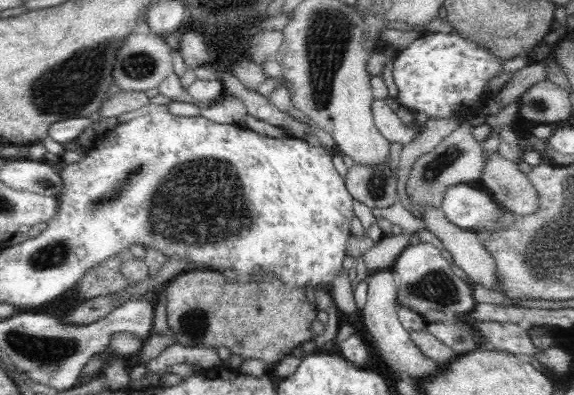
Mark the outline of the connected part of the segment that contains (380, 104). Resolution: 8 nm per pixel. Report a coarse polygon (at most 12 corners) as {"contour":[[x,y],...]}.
{"contour":[[376,99],[375,123],[383,137],[393,143],[415,141],[425,130],[415,121],[409,125]]}

